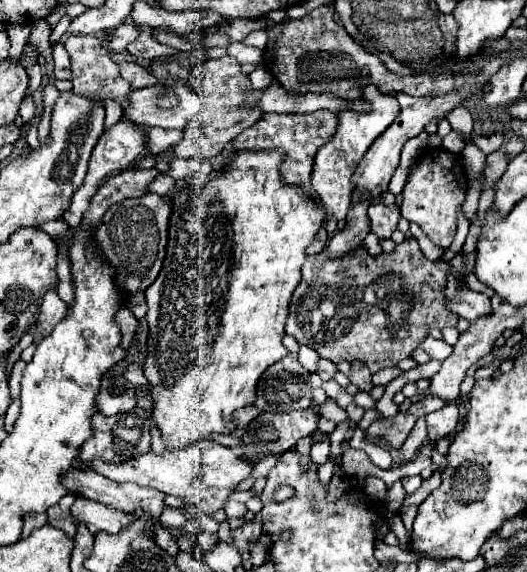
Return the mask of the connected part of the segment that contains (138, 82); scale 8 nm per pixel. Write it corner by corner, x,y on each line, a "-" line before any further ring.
121,63
121,77
127,79
133,89
141,89
141,87
149,87
149,85
155,85
157,79
151,75
149,69
145,69
143,65
139,63

